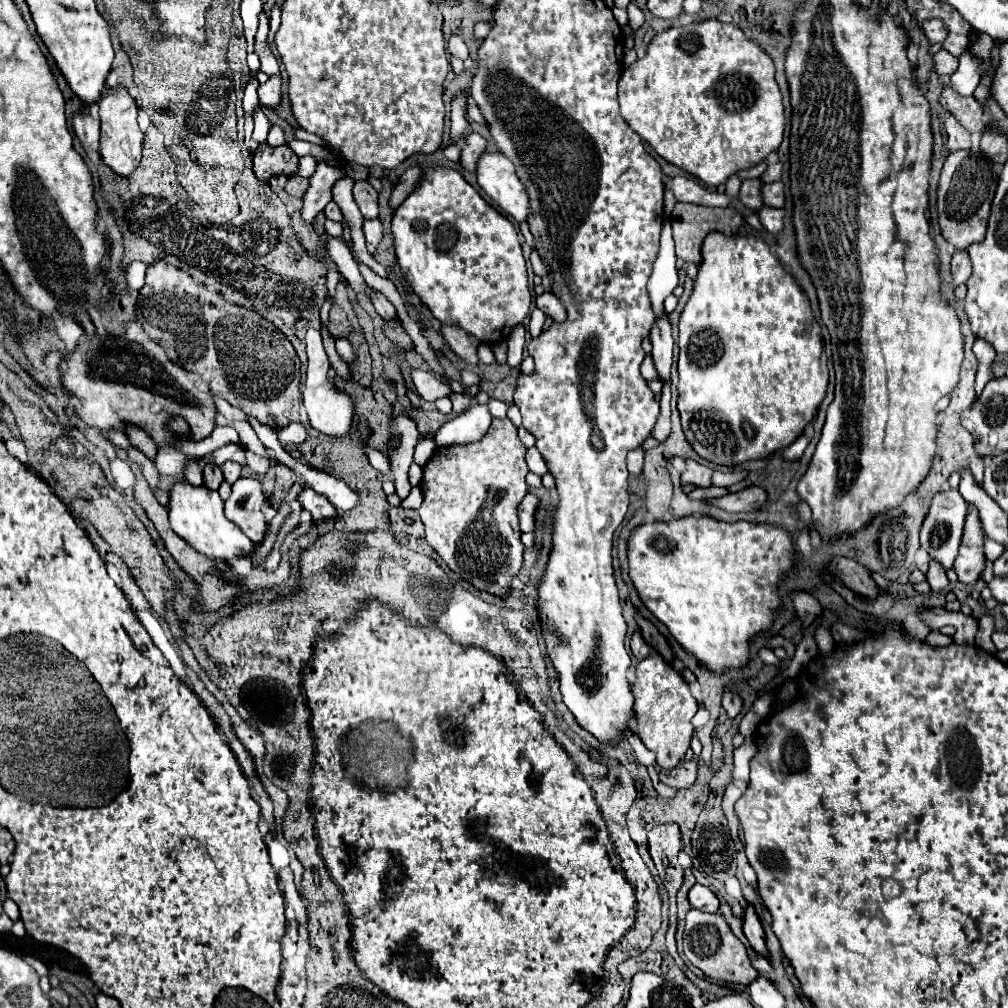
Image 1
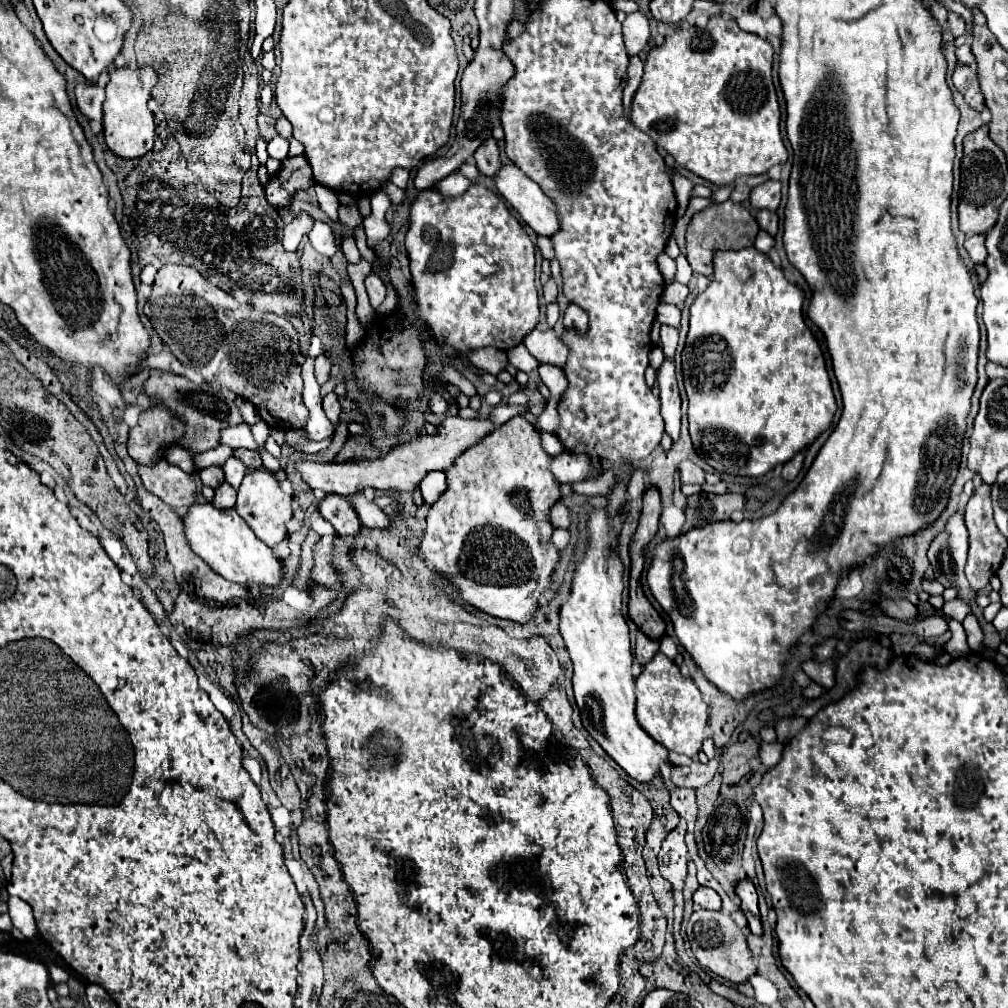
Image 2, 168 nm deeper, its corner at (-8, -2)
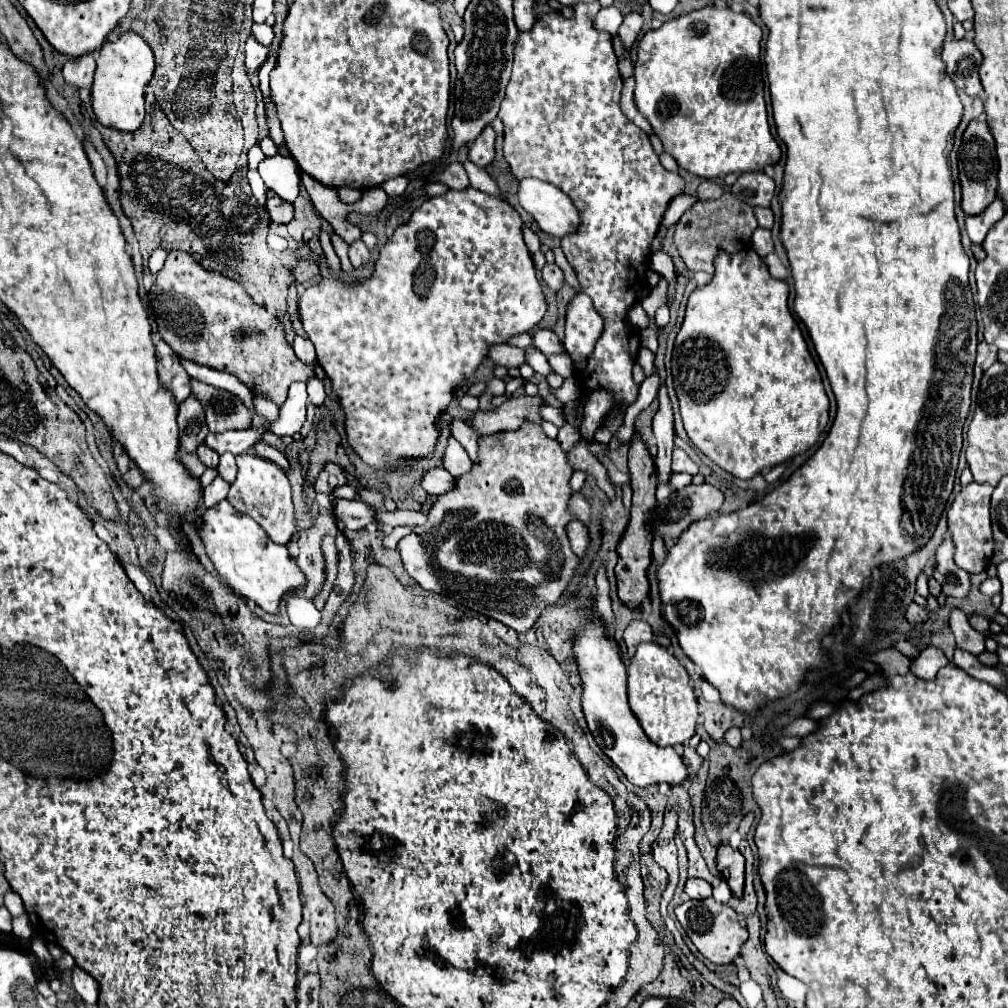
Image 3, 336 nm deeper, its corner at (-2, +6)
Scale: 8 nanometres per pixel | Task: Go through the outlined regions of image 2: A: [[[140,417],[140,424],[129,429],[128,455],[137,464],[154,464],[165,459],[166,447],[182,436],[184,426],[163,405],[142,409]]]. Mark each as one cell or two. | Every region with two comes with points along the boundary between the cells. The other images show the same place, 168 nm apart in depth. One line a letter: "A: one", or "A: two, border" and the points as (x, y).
A: one

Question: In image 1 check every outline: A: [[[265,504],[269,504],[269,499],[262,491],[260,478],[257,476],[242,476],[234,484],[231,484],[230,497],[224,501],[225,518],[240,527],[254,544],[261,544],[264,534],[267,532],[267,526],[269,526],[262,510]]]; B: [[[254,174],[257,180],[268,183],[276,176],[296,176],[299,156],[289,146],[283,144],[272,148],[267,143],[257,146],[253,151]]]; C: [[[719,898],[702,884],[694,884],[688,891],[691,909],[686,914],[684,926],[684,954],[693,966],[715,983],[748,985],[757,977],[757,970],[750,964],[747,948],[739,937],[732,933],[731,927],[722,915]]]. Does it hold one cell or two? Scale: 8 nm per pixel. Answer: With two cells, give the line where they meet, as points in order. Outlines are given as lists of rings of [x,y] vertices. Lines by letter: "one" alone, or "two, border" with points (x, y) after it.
A: one
B: one
C: two, border (691, 908), (706, 912), (719, 910)

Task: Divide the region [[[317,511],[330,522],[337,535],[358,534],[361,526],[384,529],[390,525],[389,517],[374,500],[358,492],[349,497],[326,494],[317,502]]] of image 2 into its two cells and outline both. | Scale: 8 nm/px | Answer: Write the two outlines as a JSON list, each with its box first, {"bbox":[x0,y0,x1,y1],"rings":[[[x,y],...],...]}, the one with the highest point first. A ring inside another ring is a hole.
[{"bbox":[347,492,390,529],"rings":[[[362,492],[350,495],[347,499],[352,503],[362,525],[374,529],[384,529],[390,525],[389,517],[384,514],[378,504],[366,498]]]},{"bbox":[317,494,362,535],"rings":[[[326,494],[317,502],[317,511],[330,522],[337,535],[358,534],[362,523],[346,496]]]}]

